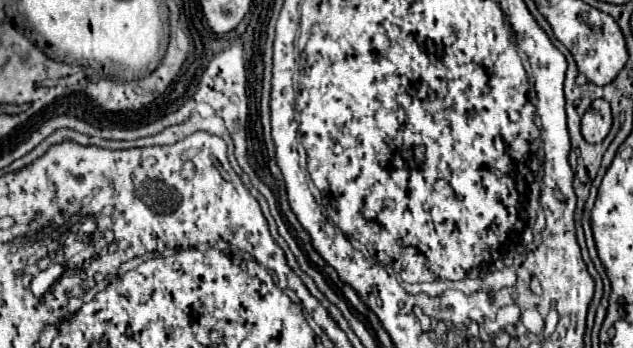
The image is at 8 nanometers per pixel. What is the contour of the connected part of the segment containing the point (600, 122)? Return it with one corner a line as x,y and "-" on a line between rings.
602,98
594,100
592,106
582,116
582,136
590,144
598,144
606,138
608,130
612,126
612,112
610,104

